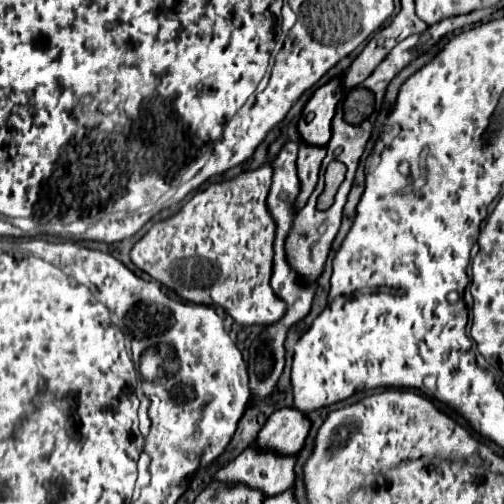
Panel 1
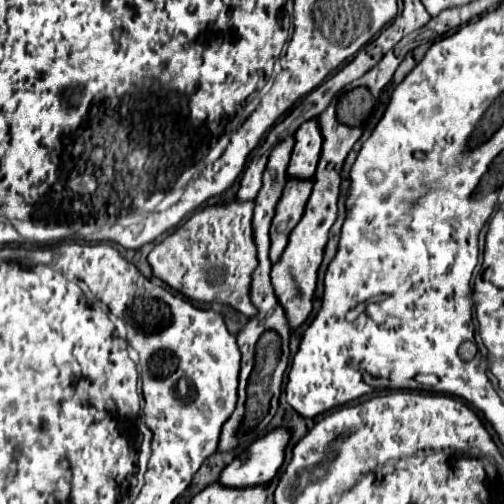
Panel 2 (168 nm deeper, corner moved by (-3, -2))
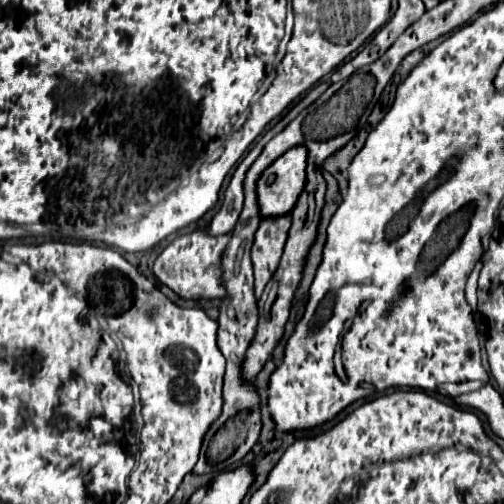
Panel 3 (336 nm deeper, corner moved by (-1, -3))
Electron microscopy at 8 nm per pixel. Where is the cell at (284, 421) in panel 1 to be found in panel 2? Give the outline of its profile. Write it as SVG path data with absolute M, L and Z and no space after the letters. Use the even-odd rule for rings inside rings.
M278 426L254 440L242 450L220 474L220 484L244 488L270 482L284 464L284 450L292 438L292 430Z

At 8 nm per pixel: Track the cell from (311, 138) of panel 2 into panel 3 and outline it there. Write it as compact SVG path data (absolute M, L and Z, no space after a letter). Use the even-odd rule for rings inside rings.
M292 147L264 169L256 181L258 209L262 219L282 217L292 211L300 189L306 179L306 155L304 147Z

